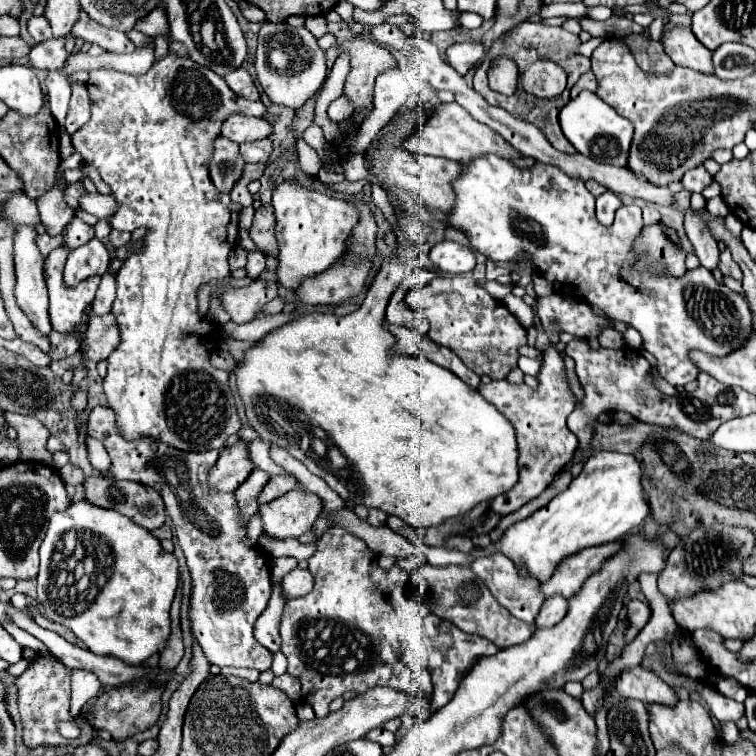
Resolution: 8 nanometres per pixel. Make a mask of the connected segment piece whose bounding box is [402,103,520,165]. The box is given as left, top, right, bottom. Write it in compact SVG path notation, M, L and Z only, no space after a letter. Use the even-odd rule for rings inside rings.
M444 103L444 105L440 105L436 109L436 113L428 119L428 123L418 131L418 135L406 139L402 143L402 147L406 151L412 151L412 153L436 155L436 157L458 161L462 165L468 165L468 163L472 163L472 159L478 159L478 157L488 155L488 153L498 155L498 157L502 157L506 161L514 161L516 157L520 157L520 153L516 153L510 143L506 143L504 139L500 139L500 135L496 135L494 131L490 131L486 125L478 123L458 103Z

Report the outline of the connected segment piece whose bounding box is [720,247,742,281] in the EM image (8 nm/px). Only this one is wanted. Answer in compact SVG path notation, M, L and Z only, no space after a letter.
M724 247L724 251L720 253L720 271L722 271L724 275L732 275L734 279L742 281L742 271L740 271L740 267L734 263L728 247Z

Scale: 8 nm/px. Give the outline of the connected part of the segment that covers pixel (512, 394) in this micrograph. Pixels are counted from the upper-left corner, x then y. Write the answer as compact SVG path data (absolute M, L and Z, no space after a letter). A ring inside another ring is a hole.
M550 343L544 349L544 365L542 373L538 375L538 389L530 389L528 385L510 385L504 379L492 381L488 385L480 383L478 393L490 401L506 419L514 425L516 437L518 437L518 449L520 449L520 479L514 485L514 489L508 495L500 495L492 501L492 509L500 515L508 515L518 511L524 503L538 497L548 483L566 467L566 463L572 459L578 439L576 435L566 427L566 417L572 413L576 399L572 399L572 391L568 387L568 377L564 371L564 359L560 351Z

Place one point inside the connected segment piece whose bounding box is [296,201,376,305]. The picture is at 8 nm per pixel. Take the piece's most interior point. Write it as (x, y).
(345, 279)

